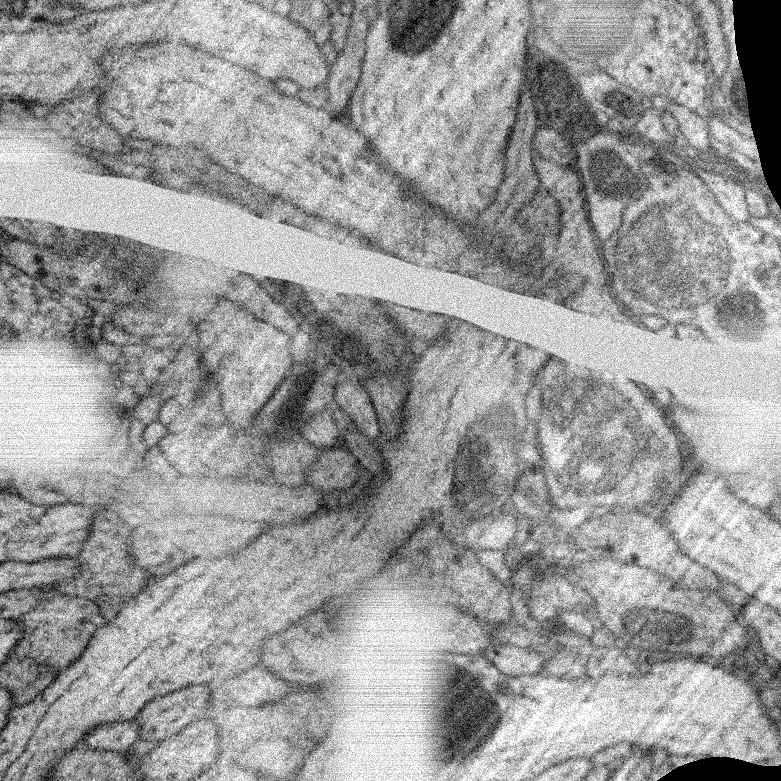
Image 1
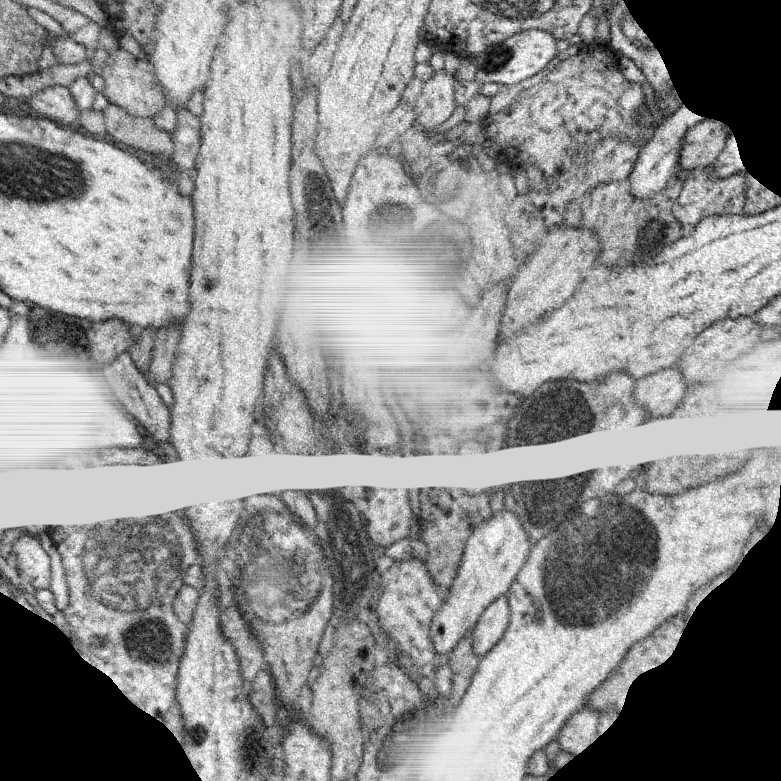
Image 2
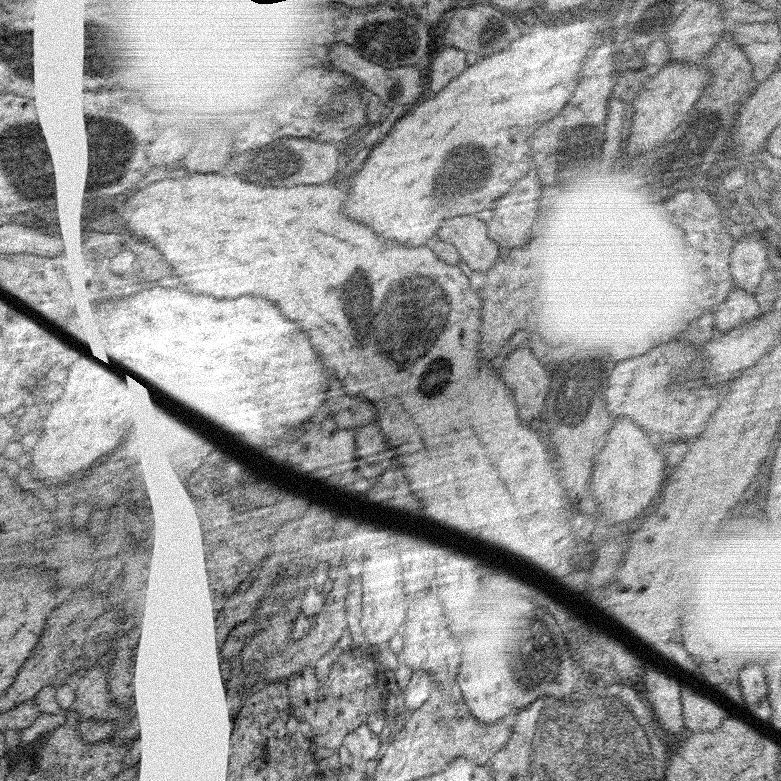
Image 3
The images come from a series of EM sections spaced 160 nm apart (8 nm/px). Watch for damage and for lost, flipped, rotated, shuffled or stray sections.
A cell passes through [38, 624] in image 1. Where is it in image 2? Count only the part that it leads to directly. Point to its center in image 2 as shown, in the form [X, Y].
[703, 194]

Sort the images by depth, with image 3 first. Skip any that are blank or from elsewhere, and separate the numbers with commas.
3, 1, 2

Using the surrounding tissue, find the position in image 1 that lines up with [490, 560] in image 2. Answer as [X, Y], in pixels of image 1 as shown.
[475, 629]

